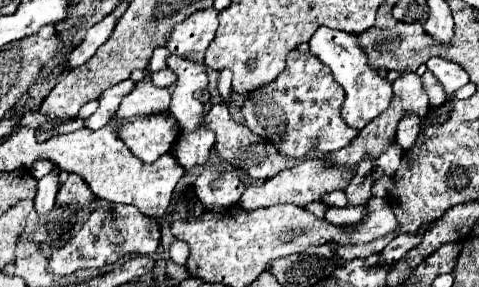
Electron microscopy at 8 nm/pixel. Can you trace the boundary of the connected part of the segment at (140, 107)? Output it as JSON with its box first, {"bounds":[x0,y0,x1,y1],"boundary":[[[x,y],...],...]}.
{"bounds":[120,68,170,118],"boundary":[[[144,68],[144,78],[136,82],[134,90],[122,98],[120,104],[120,118],[130,118],[148,112],[168,110],[170,106],[170,92],[166,88],[158,88],[150,80],[150,68]]]}

